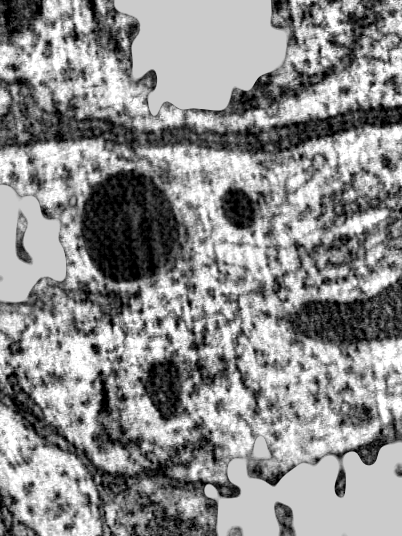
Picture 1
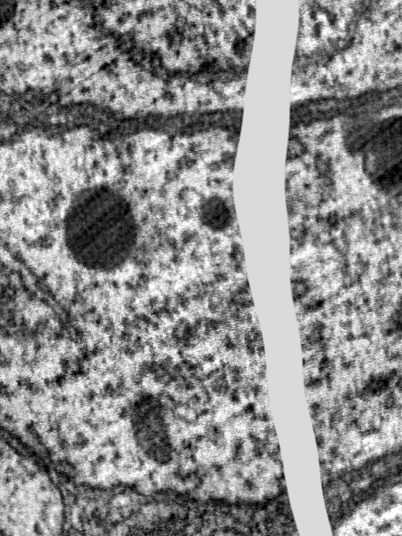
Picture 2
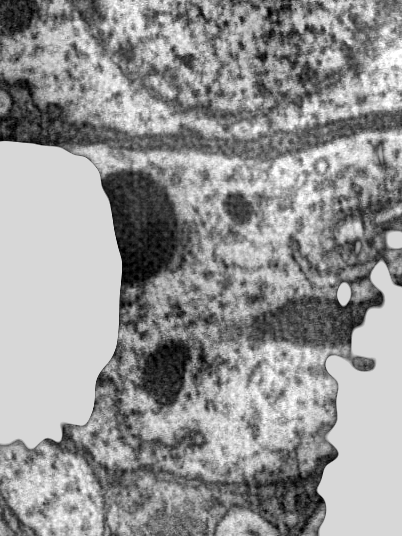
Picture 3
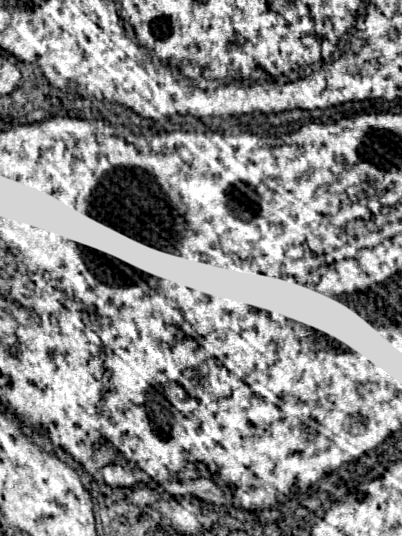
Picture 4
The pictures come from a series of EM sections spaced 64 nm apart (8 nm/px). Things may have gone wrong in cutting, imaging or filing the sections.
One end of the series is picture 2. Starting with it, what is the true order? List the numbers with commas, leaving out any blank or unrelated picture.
2, 4, 1, 3

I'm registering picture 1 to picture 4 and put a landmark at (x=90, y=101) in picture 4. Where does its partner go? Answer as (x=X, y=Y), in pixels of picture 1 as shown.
(x=82, y=117)

